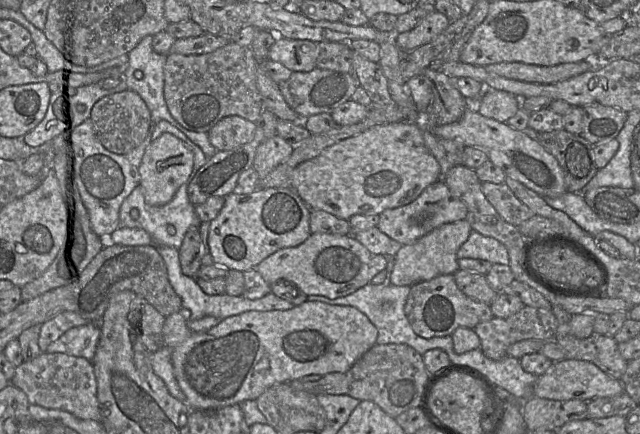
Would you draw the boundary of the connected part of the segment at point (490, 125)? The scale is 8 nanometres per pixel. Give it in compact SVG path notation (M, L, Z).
M471 105L458 121L435 126L434 134L438 138L456 140L466 147L480 149L488 156L489 161L501 168L506 175L542 197L556 198L567 192L564 173L557 159L537 140L530 138L523 131L513 129L507 123L481 115Z

